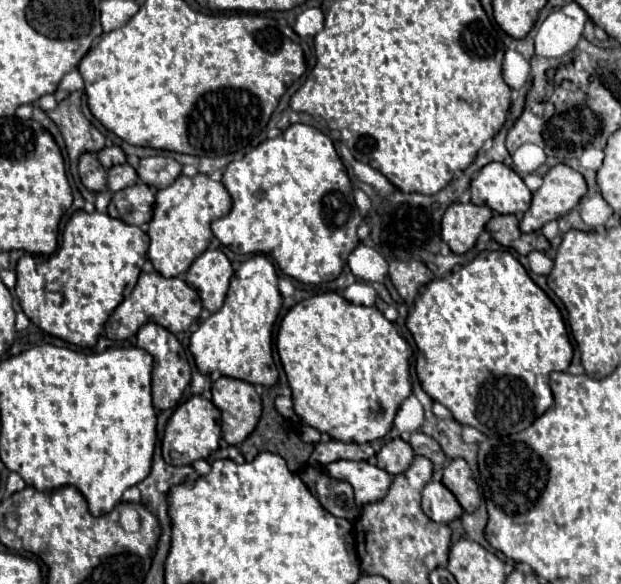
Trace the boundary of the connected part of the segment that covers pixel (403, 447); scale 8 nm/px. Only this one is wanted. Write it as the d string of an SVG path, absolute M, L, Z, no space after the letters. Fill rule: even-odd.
M397 437L381 447L381 451L377 453L377 467L385 469L389 475L399 475L409 469L413 457L415 453L411 445L401 437Z

